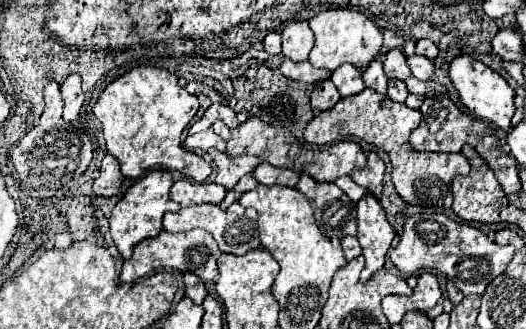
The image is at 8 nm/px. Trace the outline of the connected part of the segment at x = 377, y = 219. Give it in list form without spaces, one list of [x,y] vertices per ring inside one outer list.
[[[365,194],[357,202],[357,240],[365,256],[361,280],[369,280],[373,272],[383,268],[385,254],[393,242],[393,228],[387,222],[383,206],[373,194]]]

